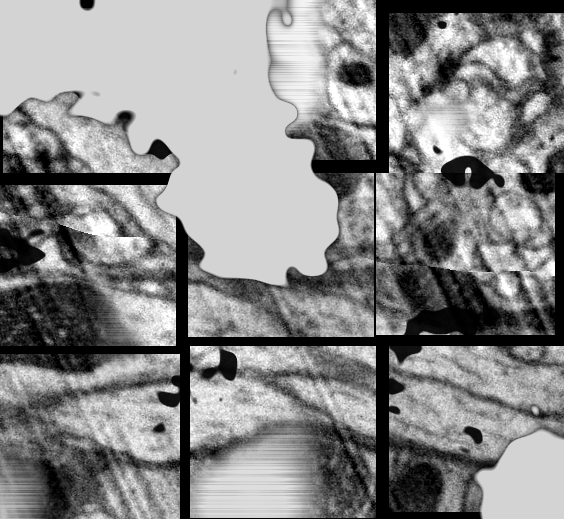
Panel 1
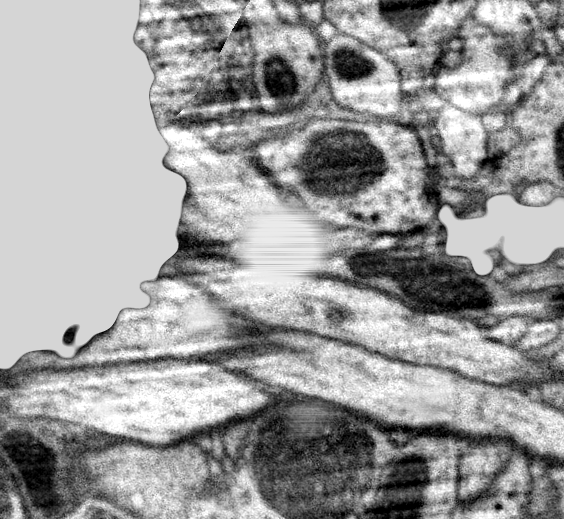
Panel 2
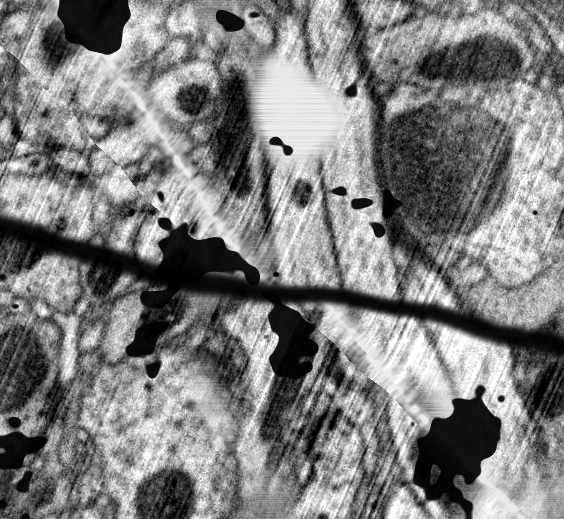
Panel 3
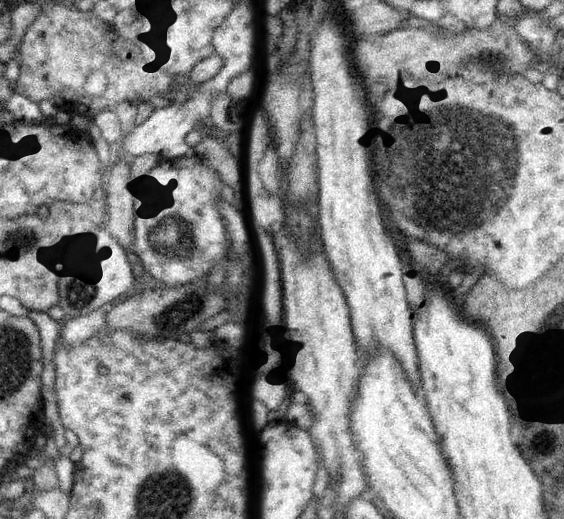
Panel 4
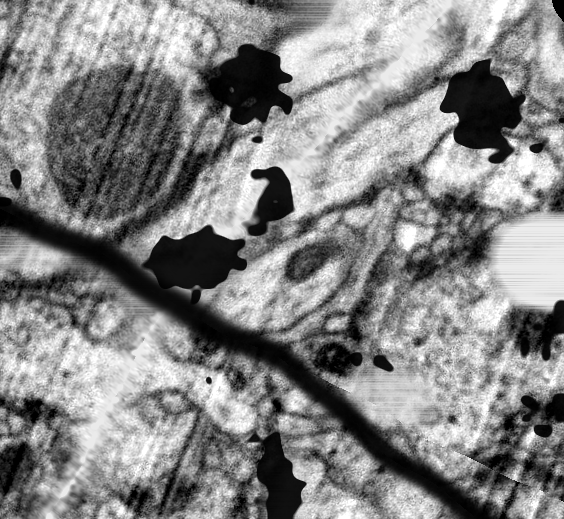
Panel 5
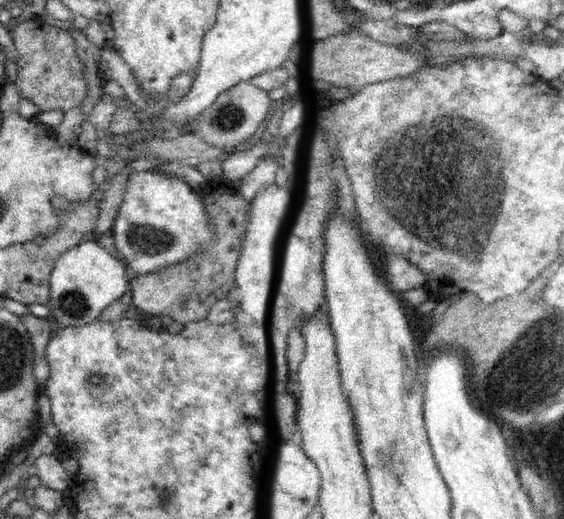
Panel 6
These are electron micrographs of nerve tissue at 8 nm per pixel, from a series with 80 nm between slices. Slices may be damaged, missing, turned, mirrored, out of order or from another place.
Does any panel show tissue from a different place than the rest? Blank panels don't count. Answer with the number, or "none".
none

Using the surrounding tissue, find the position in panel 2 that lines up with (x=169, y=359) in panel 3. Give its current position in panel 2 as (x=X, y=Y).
(x=242, y=83)

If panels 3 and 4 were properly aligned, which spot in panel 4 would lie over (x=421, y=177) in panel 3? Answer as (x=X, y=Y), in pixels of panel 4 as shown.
(x=428, y=171)

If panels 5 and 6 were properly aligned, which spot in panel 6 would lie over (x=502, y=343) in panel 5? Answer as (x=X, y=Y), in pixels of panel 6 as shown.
(x=158, y=468)

